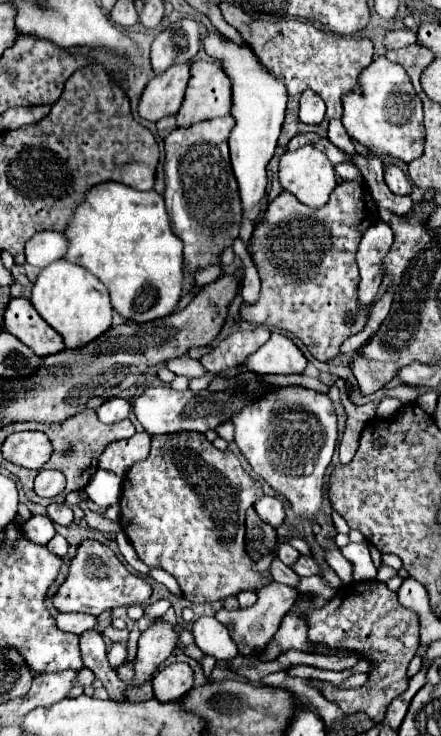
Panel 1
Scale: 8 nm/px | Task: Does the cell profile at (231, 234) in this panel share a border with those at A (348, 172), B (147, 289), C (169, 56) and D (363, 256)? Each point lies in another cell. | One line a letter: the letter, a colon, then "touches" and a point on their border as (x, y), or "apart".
A: apart
B: touches (179, 239)
C: apart
D: apart

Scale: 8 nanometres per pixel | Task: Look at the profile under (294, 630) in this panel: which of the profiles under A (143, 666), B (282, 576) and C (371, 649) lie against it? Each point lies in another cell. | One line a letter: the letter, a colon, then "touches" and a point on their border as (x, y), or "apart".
A: apart
B: apart
C: touches (306, 622)

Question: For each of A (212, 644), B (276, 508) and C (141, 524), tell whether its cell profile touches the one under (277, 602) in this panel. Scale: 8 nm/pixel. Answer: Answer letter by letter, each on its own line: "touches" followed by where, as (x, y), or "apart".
A: touches (228, 632)
B: apart
C: touches (262, 584)

